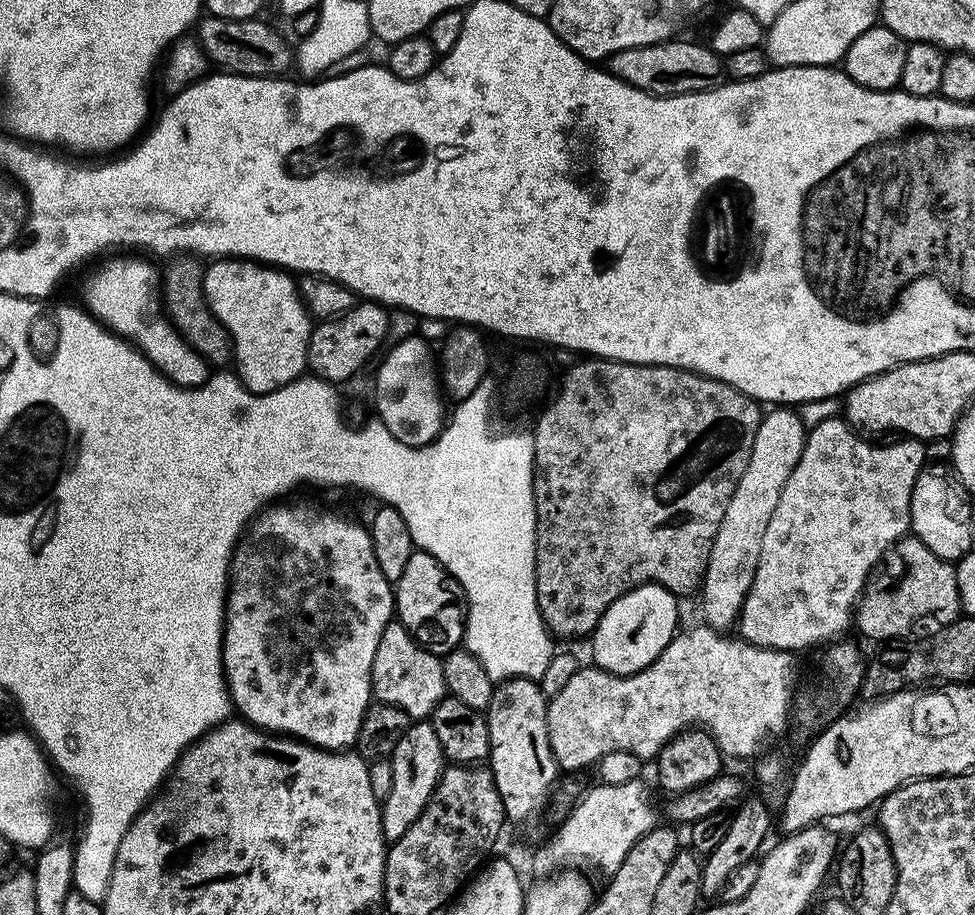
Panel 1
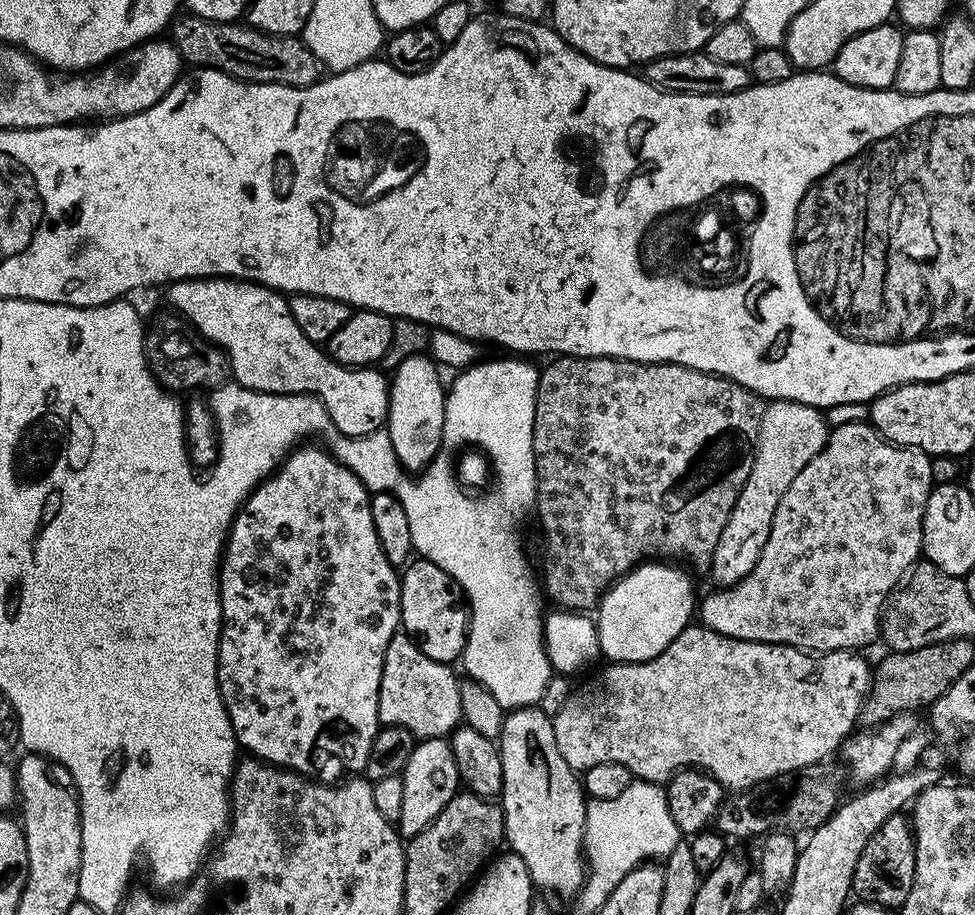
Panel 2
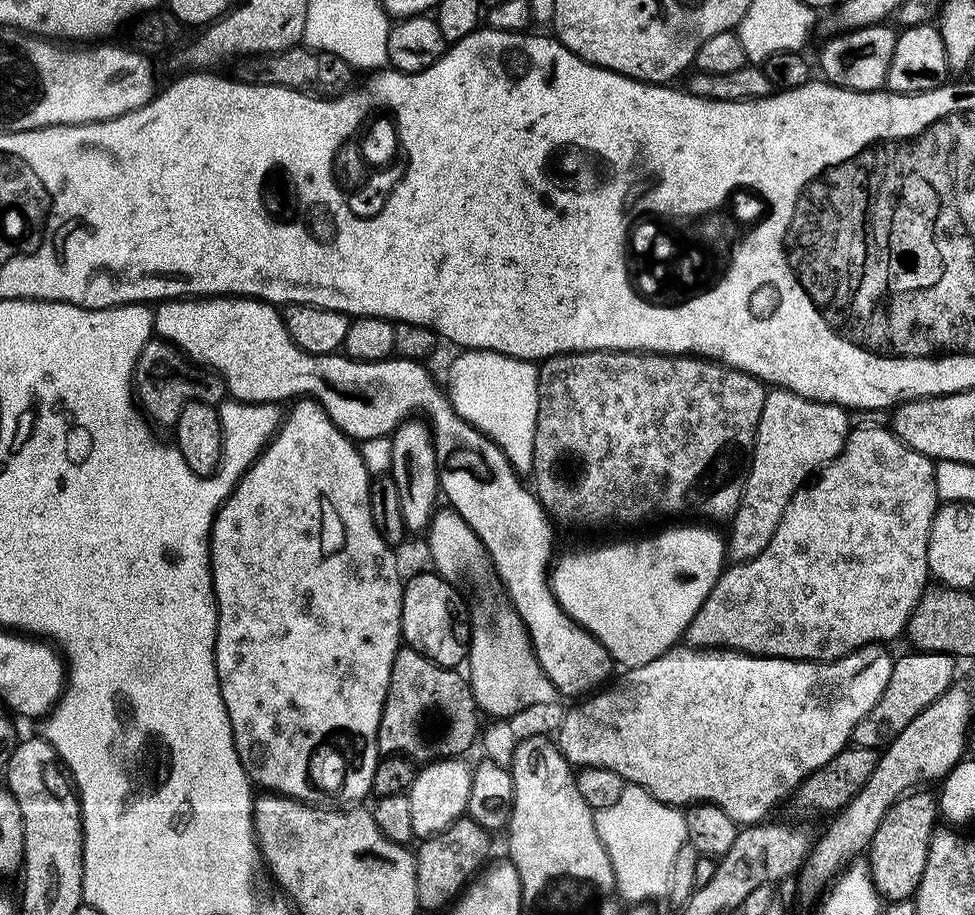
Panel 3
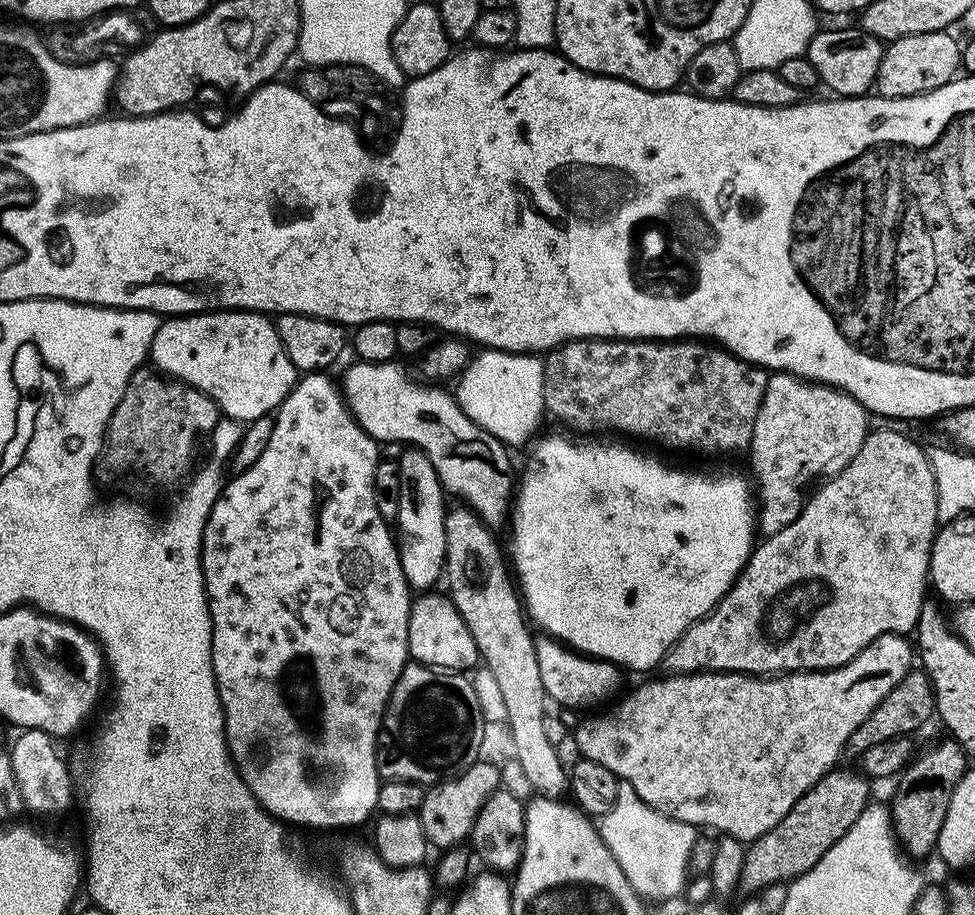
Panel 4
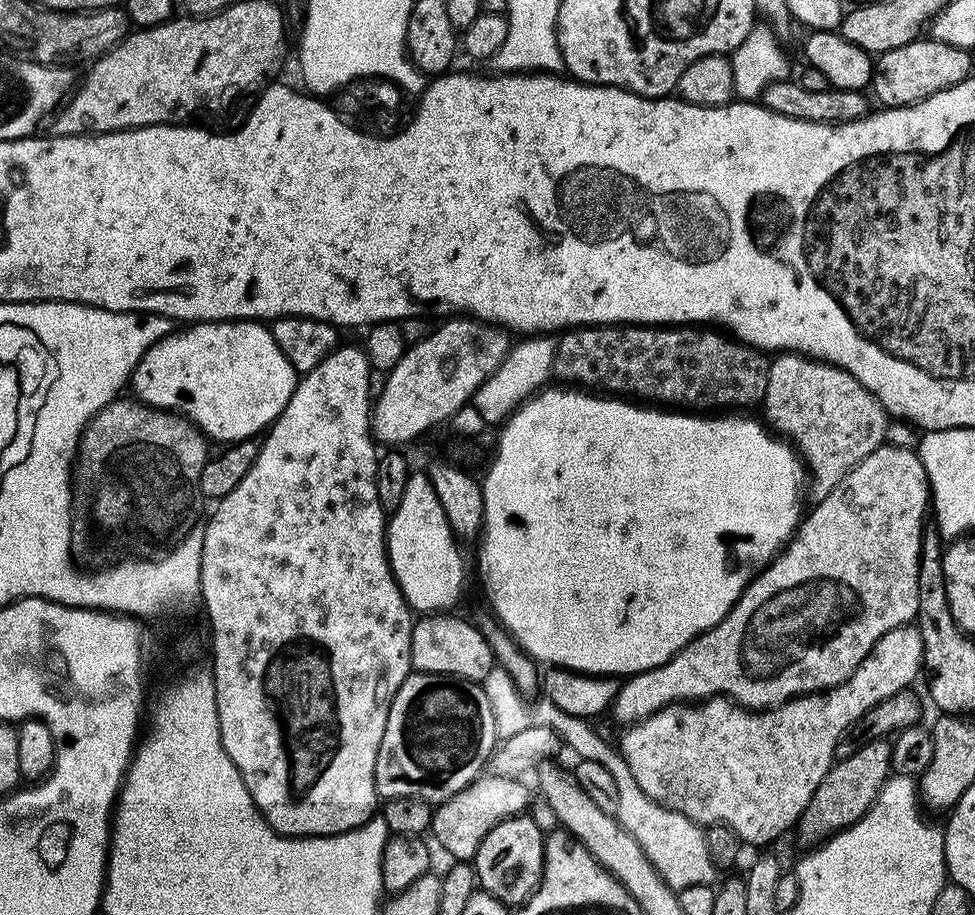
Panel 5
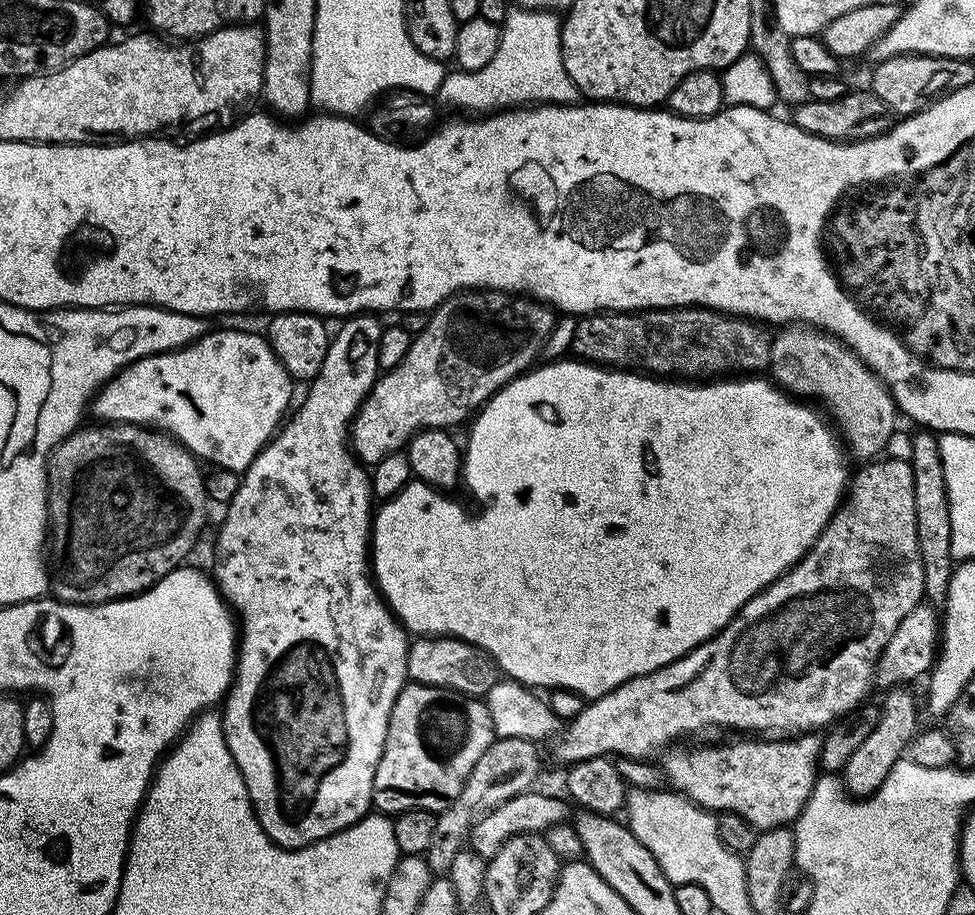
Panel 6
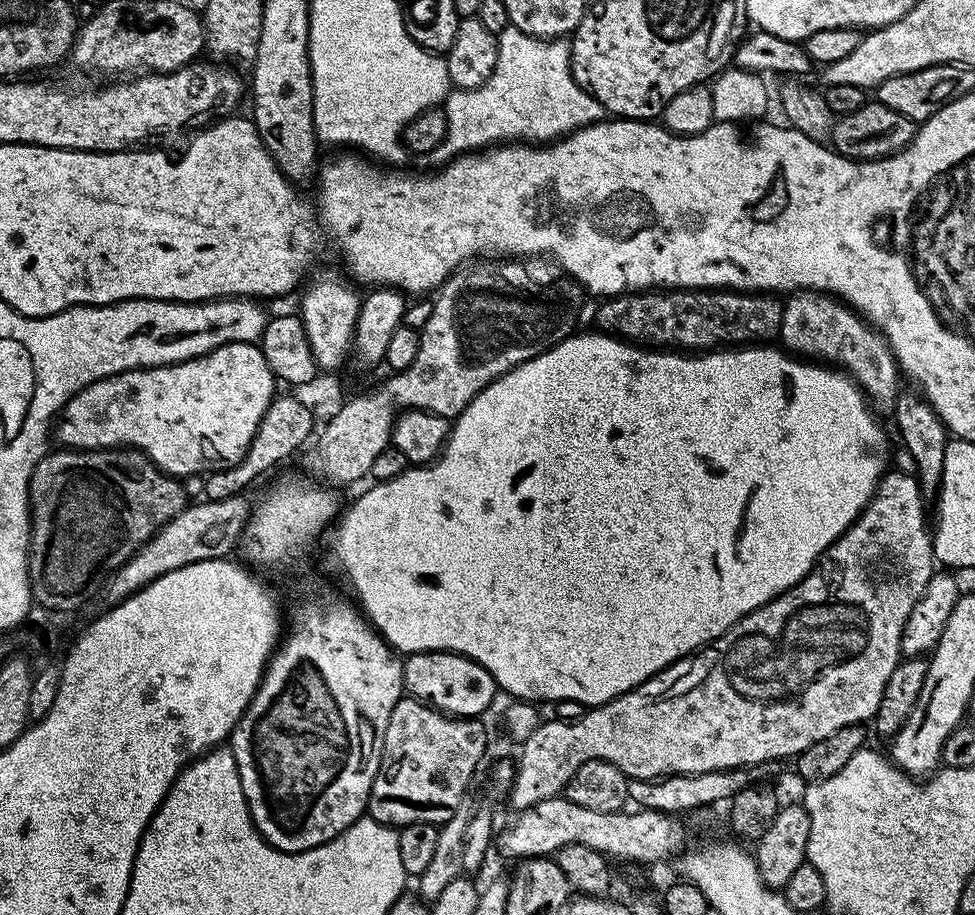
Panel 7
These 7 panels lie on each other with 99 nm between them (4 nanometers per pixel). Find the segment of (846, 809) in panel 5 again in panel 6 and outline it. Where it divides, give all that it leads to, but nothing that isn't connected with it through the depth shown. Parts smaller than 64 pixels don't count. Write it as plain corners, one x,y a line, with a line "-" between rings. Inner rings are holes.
897,686
883,693
884,704
879,705
880,721
874,734
870,734
870,738
866,738
866,742
862,742
854,754
850,754
850,762
846,762
842,773
842,784
849,796
863,798
875,794
882,782
886,782
886,774
890,774
892,767
907,753
908,743
918,731
916,696
910,689
908,686

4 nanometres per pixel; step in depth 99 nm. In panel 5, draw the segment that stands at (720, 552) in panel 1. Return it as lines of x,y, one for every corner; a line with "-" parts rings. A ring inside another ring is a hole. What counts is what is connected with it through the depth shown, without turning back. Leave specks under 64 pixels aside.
781,352
772,360
770,378
766,382
766,394
762,401
763,408
765,416
763,419
766,421
767,427
773,433
791,441
801,461
806,465
806,472
810,477
810,488
812,484
812,497
810,498
812,504
822,502
822,498
826,498
826,494
830,494
830,490
834,490
834,486
838,486
838,482
842,482
842,478
846,478
846,474
850,474
850,470
854,470
854,466
858,466
858,462
862,462
862,458
866,458
866,454
878,450
880,445
885,443
887,436
884,435
887,434
888,423
890,423
889,414
882,406
882,402
878,402
876,395
870,390
866,390
866,386
862,386
862,382
858,382
858,378
854,378
854,374
850,374
845,368
825,364
822,360
813,360
810,356
802,356
799,352

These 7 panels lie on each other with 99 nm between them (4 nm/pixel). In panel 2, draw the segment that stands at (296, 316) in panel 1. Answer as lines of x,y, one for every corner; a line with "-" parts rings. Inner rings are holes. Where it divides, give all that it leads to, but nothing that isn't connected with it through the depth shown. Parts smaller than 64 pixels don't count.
209,276
199,280
178,280
167,285
168,300
173,304
175,311
183,316
197,333
207,343
215,344
217,348
224,349
228,354
228,359
232,362
232,376
235,383
241,384
243,388
249,388
255,392
273,392
274,394
298,394
306,392
310,396
317,396
318,399
326,406
326,410
330,414
330,418
334,422
334,426
344,436
365,436
371,432
379,432
385,427
388,419
388,386
390,383
389,377
383,371
377,370
375,367
367,368
348,368
344,364
338,363
327,355
325,349
319,344
315,344
310,338
306,338
306,334
302,334
302,329
299,328
298,322
294,322
294,314
290,314
290,306
287,299
277,289
267,288
265,284
254,284
251,280
237,280
226,276

